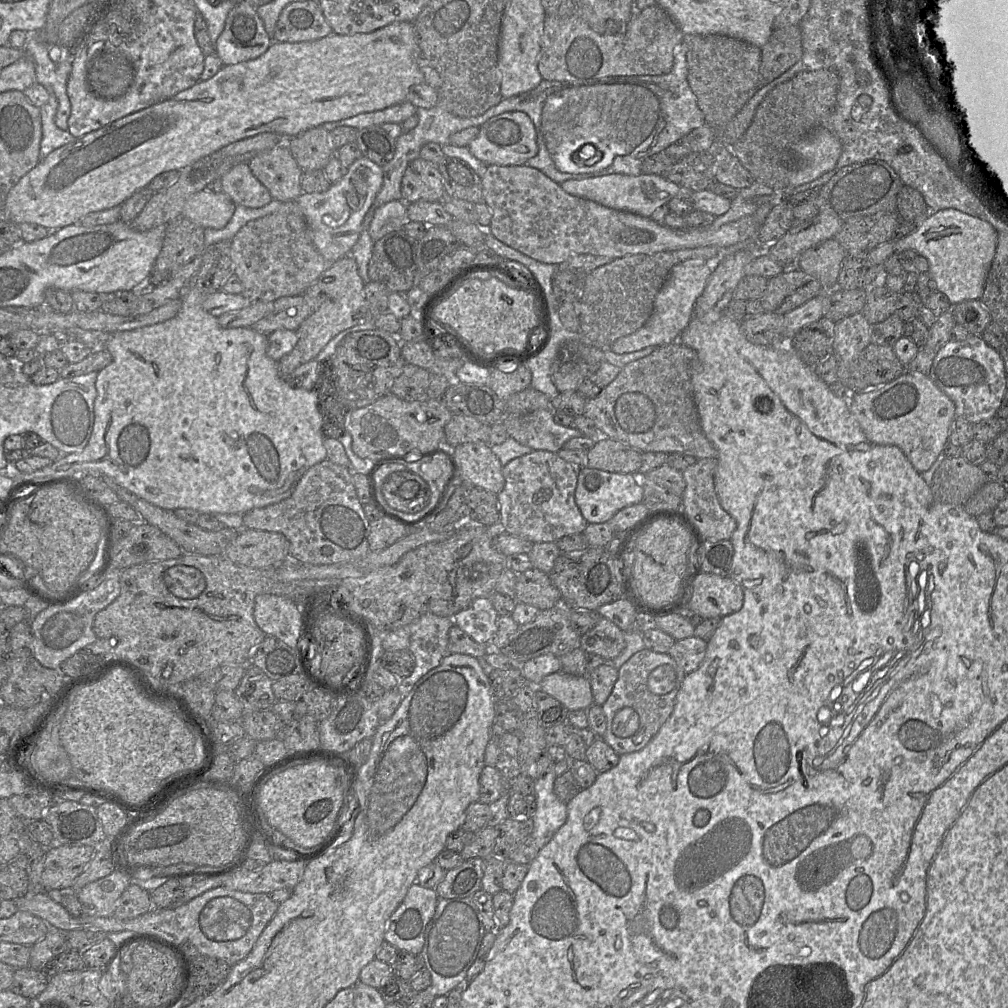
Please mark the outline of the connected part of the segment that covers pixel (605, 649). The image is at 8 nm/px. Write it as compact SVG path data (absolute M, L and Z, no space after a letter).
M600 617L592 629L580 636L579 647L587 655L612 661L625 647L625 633L610 620Z

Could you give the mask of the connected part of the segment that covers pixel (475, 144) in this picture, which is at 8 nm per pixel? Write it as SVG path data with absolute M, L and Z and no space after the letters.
M505 112L482 124L468 149L487 165L520 166L538 153L537 131L531 118L524 112Z

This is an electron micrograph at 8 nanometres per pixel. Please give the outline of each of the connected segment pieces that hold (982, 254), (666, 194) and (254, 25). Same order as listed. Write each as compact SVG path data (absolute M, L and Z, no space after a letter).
M958 210L930 212L913 233L895 241L895 251L915 251L929 262L931 278L937 292L944 294L954 306L980 300L995 256L998 232L987 222Z
M613 173L585 179L569 179L560 186L569 195L591 200L608 208L628 211L649 218L658 207L668 204L681 189L663 175L644 173L636 176Z
M246 2L235 4L215 44L215 54L223 65L253 60L272 44L256 8Z

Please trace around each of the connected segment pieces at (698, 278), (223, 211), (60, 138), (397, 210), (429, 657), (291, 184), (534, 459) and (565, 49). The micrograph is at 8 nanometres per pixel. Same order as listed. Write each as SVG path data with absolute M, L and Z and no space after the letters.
M687 260L675 265L655 298L654 308L647 322L636 332L616 340L609 347L610 350L625 354L647 346L659 347L677 341L693 317L696 301L703 293L711 273L712 262L706 260Z
M196 192L185 202L182 216L205 228L222 229L233 216L235 204L224 192Z
M48 90L48 92L48 101L39 108L42 124L40 160L44 159L57 148L69 144L76 139L69 131L63 131L56 126L55 115L58 102L53 90Z
M403 200L389 201L375 210L369 235L375 242L392 231L402 229L408 220L407 204Z
M425 613L409 624L408 651L414 658L412 673L399 680L397 692L404 698L415 683L430 670L439 666L447 654L448 634L453 618Z
M286 143L265 150L247 162L253 175L268 189L272 199L295 201L302 193L302 169Z
M533 450L502 467L504 487L497 494L498 529L532 543L557 542L567 535L583 533L588 522L575 501L581 467L565 461L557 453Z
M657 4L634 12L624 32L599 34L578 15L556 17L546 15L541 36L541 51L538 69L543 79L572 85L589 85L605 82L604 78L663 75L671 71L674 64L674 48L683 42L684 33L671 16Z

